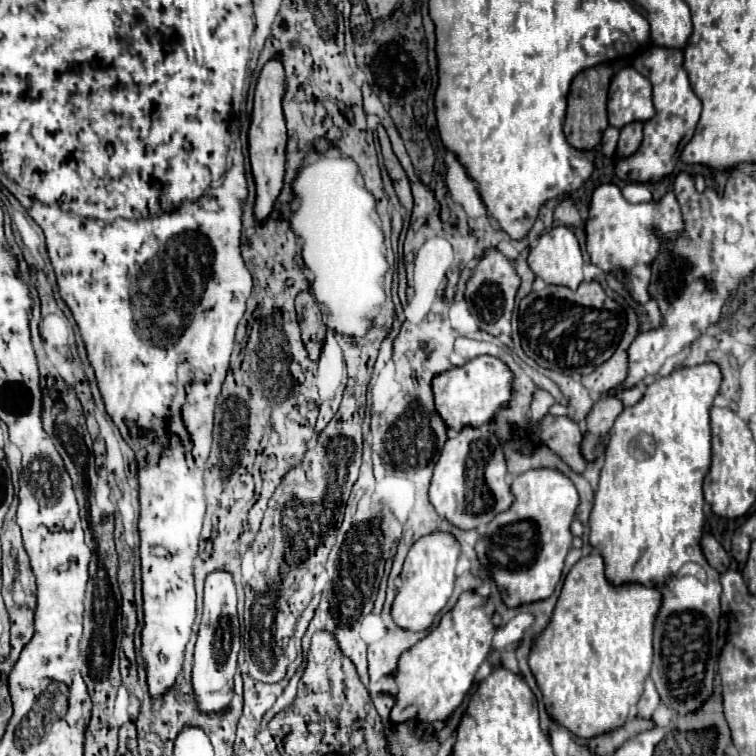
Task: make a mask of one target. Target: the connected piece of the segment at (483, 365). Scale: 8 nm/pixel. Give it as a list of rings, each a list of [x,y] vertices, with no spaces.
[[[478,356],[468,364],[446,370],[434,378],[432,388],[436,410],[442,420],[454,430],[462,430],[466,426],[478,428],[492,422],[494,414],[508,406],[508,402],[512,400],[512,382],[514,374],[502,360],[494,356]]]

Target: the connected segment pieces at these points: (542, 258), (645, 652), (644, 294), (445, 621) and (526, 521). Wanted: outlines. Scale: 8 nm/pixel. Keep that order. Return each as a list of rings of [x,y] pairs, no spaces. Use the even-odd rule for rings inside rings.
[[[556,226],[540,236],[528,254],[532,272],[548,284],[578,288],[582,278],[582,250],[576,234],[568,226]]]
[[[592,550],[590,556],[582,558],[570,570],[552,620],[542,636],[538,636],[538,640],[534,642],[528,658],[530,670],[544,694],[544,704],[554,720],[558,720],[580,738],[592,738],[624,724],[630,708],[642,694],[644,678],[652,666],[654,620],[658,616],[662,600],[664,596],[658,588],[648,588],[636,582],[612,584],[604,572],[604,558],[596,550]]]
[[[602,184],[594,190],[590,202],[590,216],[586,220],[586,248],[596,266],[602,270],[614,270],[618,280],[632,290],[632,298],[640,304],[648,302],[650,264],[658,254],[660,236],[674,238],[684,230],[682,214],[674,192],[666,192],[660,202],[630,204],[622,198],[620,188],[614,184]]]
[[[476,592],[462,594],[458,604],[442,616],[440,624],[414,648],[400,656],[396,668],[396,684],[400,692],[390,714],[392,722],[418,718],[430,724],[436,720],[446,720],[468,694],[476,670],[492,650],[494,634],[496,624],[484,612],[484,598]]]
[[[534,468],[534,470],[520,474],[512,482],[512,494],[516,496],[514,504],[506,512],[498,514],[488,524],[486,534],[476,544],[476,552],[482,562],[482,568],[486,568],[490,572],[490,576],[494,574],[494,582],[498,584],[498,588],[502,592],[506,592],[504,602],[510,608],[552,596],[556,584],[562,578],[564,558],[566,558],[568,550],[572,548],[570,524],[572,524],[572,520],[576,516],[576,508],[580,504],[580,496],[578,496],[574,482],[558,468]]]

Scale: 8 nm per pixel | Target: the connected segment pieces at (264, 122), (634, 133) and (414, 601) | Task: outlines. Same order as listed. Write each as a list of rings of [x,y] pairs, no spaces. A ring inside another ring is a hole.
[[[272,56],[258,78],[256,94],[254,94],[254,112],[252,112],[252,124],[250,124],[250,164],[256,180],[256,208],[254,214],[258,220],[264,220],[276,198],[280,196],[280,190],[284,186],[284,172],[286,172],[286,118],[282,110],[282,96],[286,94],[286,72],[282,64],[282,56]]]
[[[632,122],[620,130],[620,140],[618,140],[618,156],[632,156],[638,150],[638,144],[642,142],[642,124]]]
[[[432,532],[416,540],[406,556],[402,568],[402,588],[392,606],[392,618],[398,626],[408,630],[428,630],[440,610],[452,596],[456,580],[456,564],[460,558],[460,542],[450,532]]]

